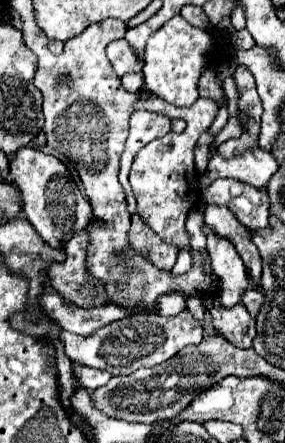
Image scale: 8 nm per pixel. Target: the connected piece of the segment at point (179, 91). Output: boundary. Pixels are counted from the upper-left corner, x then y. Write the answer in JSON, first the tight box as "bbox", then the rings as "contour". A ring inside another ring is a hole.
{"bbox":[144,16,228,104],"contour":[[[182,16],[170,18],[156,34],[148,38],[146,52],[144,52],[144,82],[146,86],[160,98],[168,100],[170,104],[194,104],[198,98],[198,80],[206,64],[210,62],[224,62],[228,54],[222,50],[222,44],[216,42],[216,34],[204,28],[196,28],[188,24]]]}

